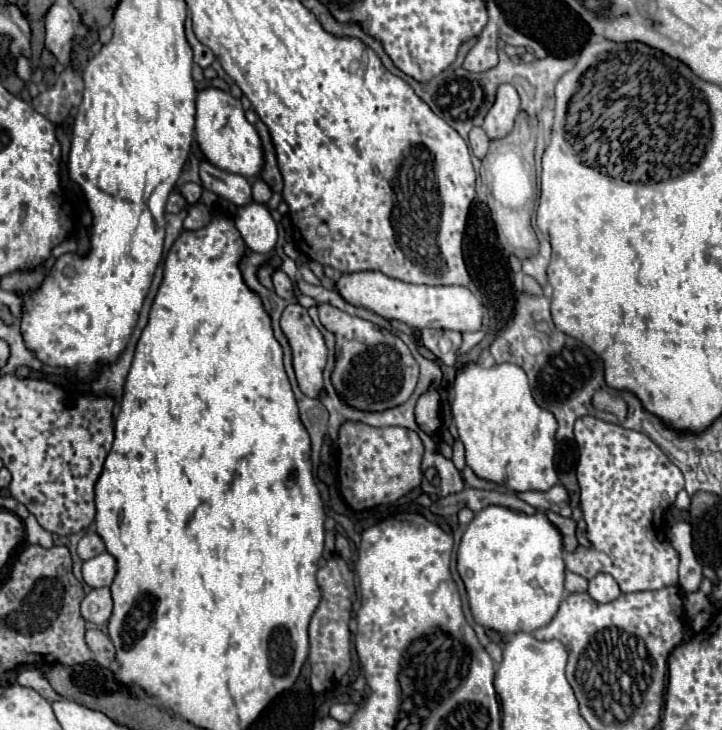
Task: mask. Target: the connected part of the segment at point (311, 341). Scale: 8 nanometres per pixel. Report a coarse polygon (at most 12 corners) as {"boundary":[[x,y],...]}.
{"boundary":[[299,304],[283,310],[301,392],[323,390],[327,346]]}

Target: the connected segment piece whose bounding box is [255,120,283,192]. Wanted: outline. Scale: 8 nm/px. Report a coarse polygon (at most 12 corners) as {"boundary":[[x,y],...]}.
{"boundary":[[261,120],[255,124],[263,140],[265,166],[261,178],[273,192],[283,190],[269,130]]}

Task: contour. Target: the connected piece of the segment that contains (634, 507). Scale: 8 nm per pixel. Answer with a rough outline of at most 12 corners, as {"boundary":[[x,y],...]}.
{"boundary":[[575,422],[587,538],[567,570],[675,586],[663,512],[685,488],[649,436]]}

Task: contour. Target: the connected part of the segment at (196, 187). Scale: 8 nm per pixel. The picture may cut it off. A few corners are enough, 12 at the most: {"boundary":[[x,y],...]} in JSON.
{"boundary":[[183,184],[177,190],[189,204],[197,204],[203,192],[201,184]]}

